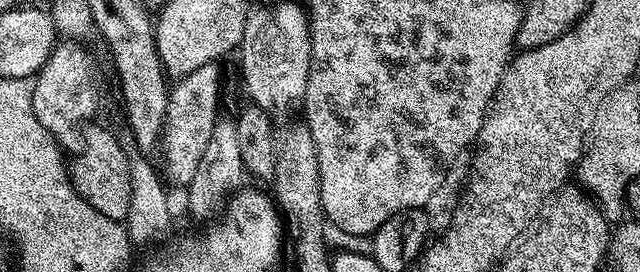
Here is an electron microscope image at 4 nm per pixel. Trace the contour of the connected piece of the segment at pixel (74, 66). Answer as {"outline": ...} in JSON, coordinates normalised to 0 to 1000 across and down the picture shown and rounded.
{"outline":[[[92,154],[88,158],[86,173],[80,180],[80,210],[75,213],[73,224],[67,235],[66,257],[59,265],[59,272],[53,283],[55,327],[52,331],[52,412],[58,419],[58,449],[64,449],[64,463],[73,485],[78,485],[81,504],[94,507],[92,500],[98,500],[103,493],[109,471],[117,471],[122,456],[134,460],[138,449],[134,441],[142,441],[148,423],[155,412],[155,364],[159,360],[161,338],[155,327],[155,265],[148,254],[148,221],[141,206],[139,195],[130,180],[131,165],[123,154]]]}

